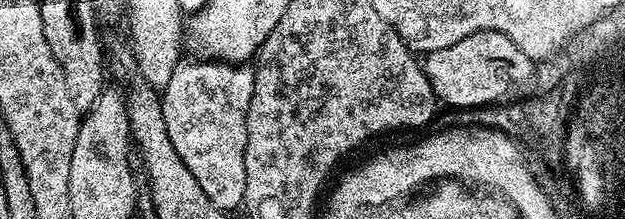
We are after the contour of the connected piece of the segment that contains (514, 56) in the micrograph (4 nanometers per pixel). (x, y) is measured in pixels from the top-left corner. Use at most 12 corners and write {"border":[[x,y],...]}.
{"border":[[473,33],[425,54],[443,106],[509,98],[536,65],[512,39]]}

